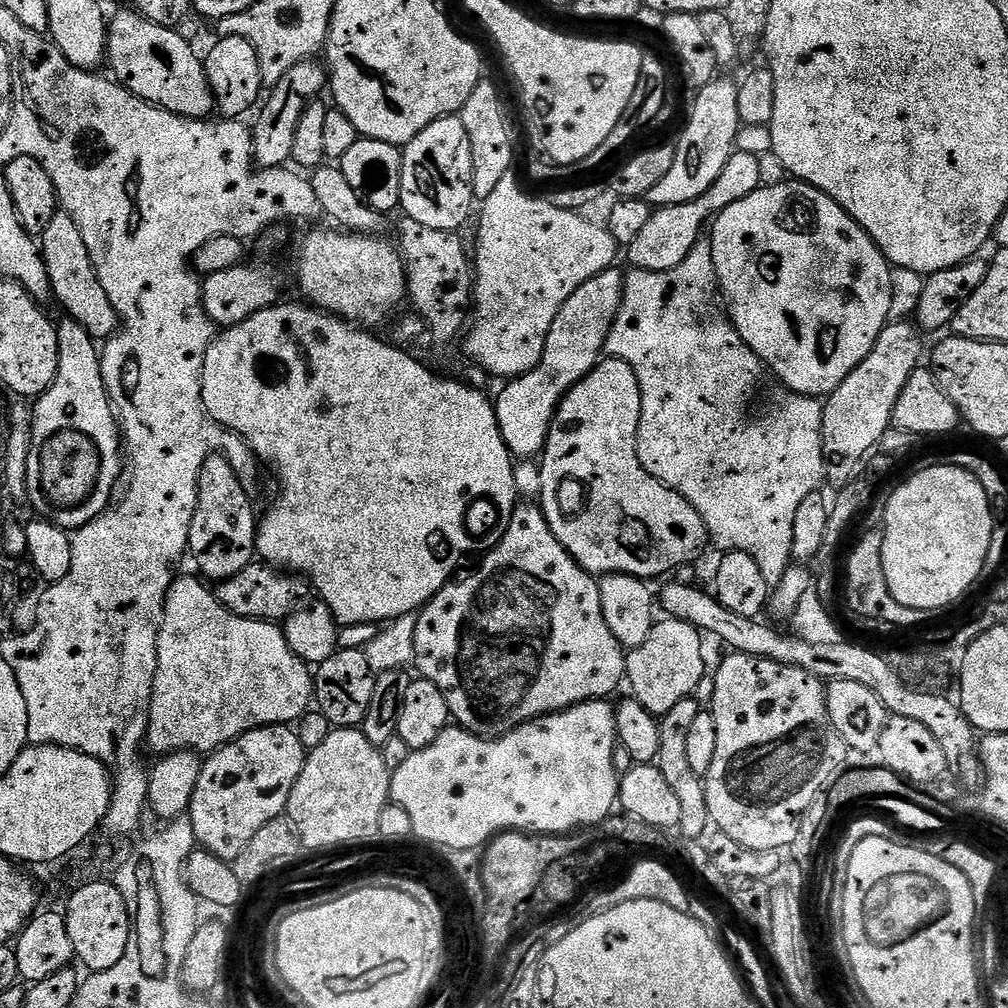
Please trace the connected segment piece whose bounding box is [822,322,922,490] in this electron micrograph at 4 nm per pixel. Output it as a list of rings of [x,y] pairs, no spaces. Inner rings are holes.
[[[903,322],[903,323],[889,323],[882,330],[882,334],[878,334],[878,342],[874,342],[874,350],[870,350],[870,354],[866,354],[866,358],[862,358],[862,362],[858,362],[856,369],[848,375],[842,382],[842,386],[838,386],[838,390],[834,390],[823,401],[824,413],[822,414],[822,450],[824,451],[824,462],[826,465],[826,480],[830,485],[833,484],[833,489],[839,490],[844,488],[852,479],[857,475],[858,469],[855,468],[855,464],[867,454],[871,448],[875,449],[879,445],[880,439],[888,435],[892,428],[892,414],[894,412],[894,406],[898,402],[898,394],[902,394],[902,386],[906,386],[906,378],[910,378],[910,374],[921,363],[920,360],[920,336],[922,332],[915,323]]]

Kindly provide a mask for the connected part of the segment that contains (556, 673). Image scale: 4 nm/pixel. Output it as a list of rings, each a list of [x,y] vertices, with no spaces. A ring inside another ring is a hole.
[[[517,503],[512,510],[512,517],[508,519],[508,529],[504,536],[492,548],[483,553],[480,565],[473,572],[465,576],[453,575],[448,583],[434,594],[434,598],[428,601],[423,608],[419,609],[416,616],[416,629],[414,630],[414,668],[417,668],[423,679],[434,682],[438,690],[442,690],[442,698],[446,698],[446,706],[451,719],[459,727],[465,728],[475,736],[505,736],[510,730],[522,726],[531,720],[537,720],[540,716],[547,716],[549,712],[561,712],[575,704],[581,704],[587,700],[603,700],[611,697],[611,692],[619,684],[623,685],[626,680],[624,661],[626,650],[610,634],[610,628],[606,626],[606,618],[602,614],[600,602],[600,586],[594,579],[592,573],[584,571],[580,564],[567,550],[556,540],[552,532],[552,525],[543,508],[532,504]]]

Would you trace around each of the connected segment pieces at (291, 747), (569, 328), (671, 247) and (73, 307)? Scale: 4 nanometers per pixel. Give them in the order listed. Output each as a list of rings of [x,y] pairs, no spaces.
[[[287,724],[255,728],[211,753],[201,763],[198,786],[186,813],[197,845],[220,860],[236,861],[266,822],[285,815],[305,755],[299,731]]]
[[[613,266],[607,272],[582,282],[582,286],[574,290],[550,326],[539,365],[530,373],[505,383],[498,398],[495,397],[499,430],[513,457],[537,457],[543,451],[558,405],[569,390],[582,382],[582,378],[586,378],[586,374],[593,372],[600,363],[612,324],[618,318],[620,303],[623,302],[625,273],[618,269]]]
[[[736,150],[726,162],[718,180],[712,184],[710,189],[697,199],[688,203],[657,207],[645,228],[638,234],[634,242],[629,244],[630,263],[635,269],[660,272],[668,271],[680,265],[690,254],[690,250],[702,238],[702,228],[715,217],[715,215],[726,206],[741,201],[748,197],[754,190],[760,188],[759,177],[759,155],[754,151],[741,152]]]
[[[57,211],[38,243],[50,274],[50,292],[54,300],[56,296],[57,302],[68,311],[65,313],[79,322],[93,340],[104,342],[108,337],[115,336],[121,327],[120,316],[114,310],[106,290],[102,290],[102,282],[96,277],[96,268],[82,242],[82,230],[78,230],[78,222],[74,222],[67,212]]]

